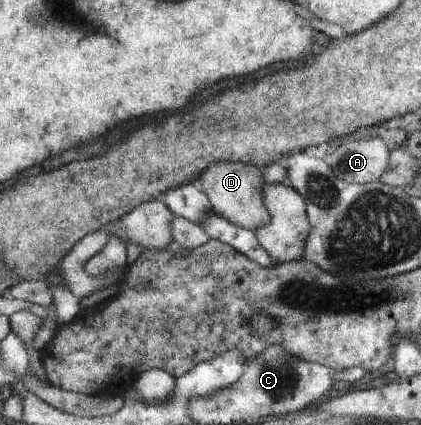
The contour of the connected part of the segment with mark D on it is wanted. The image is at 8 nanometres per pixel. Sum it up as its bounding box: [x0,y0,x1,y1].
[197,162,272,231]

